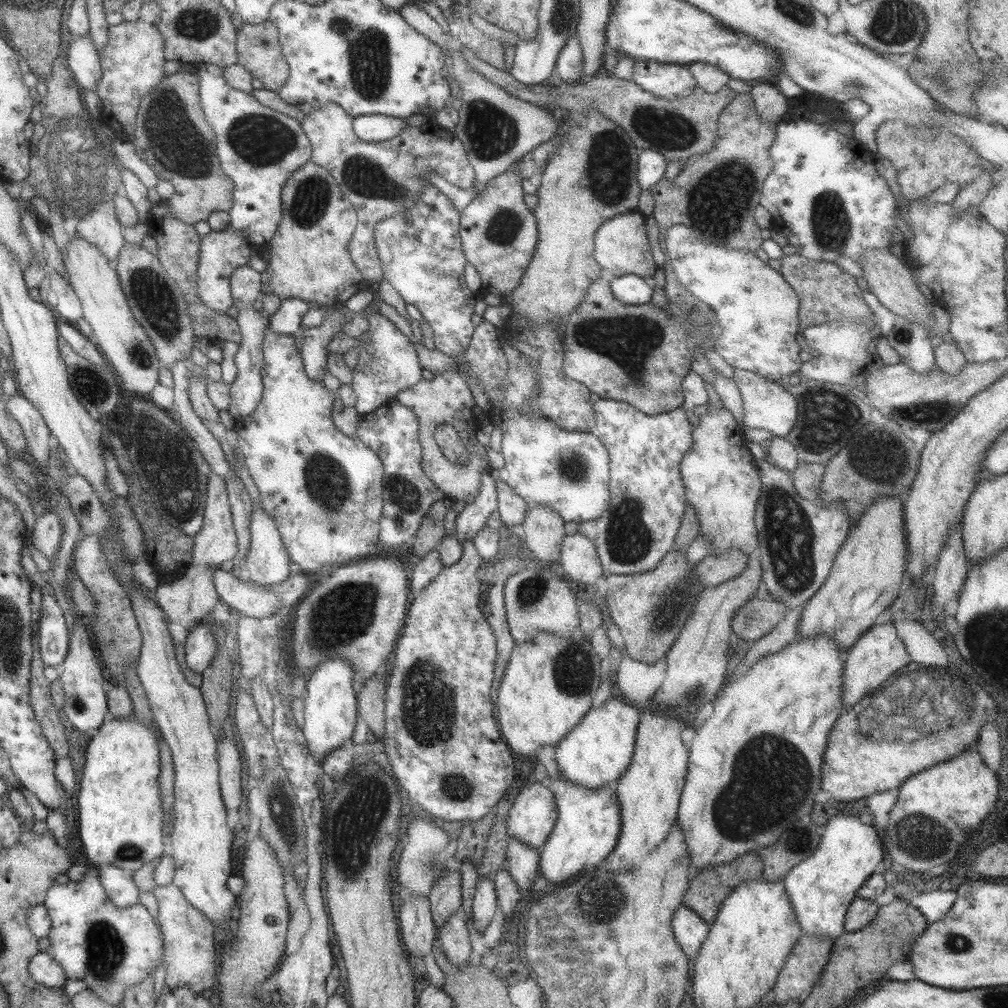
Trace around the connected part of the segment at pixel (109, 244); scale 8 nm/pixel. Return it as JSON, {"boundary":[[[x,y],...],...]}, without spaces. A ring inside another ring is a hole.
{"boundary":[[[107,201],[98,202],[90,212],[80,217],[76,227],[76,235],[97,247],[108,262],[119,258],[126,243],[123,234],[124,227],[117,221],[113,206]]]}

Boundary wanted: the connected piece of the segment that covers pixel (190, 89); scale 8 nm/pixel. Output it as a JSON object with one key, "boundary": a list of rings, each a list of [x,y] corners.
{"boundary":[[[177,70],[173,74],[165,75],[157,86],[140,100],[133,133],[133,148],[135,148],[135,154],[151,166],[158,180],[169,181],[172,184],[175,191],[165,202],[174,218],[181,223],[193,224],[206,221],[215,211],[230,210],[234,186],[229,176],[220,167],[215,154],[214,138],[213,128],[207,124],[201,110],[199,78],[195,73]]]}

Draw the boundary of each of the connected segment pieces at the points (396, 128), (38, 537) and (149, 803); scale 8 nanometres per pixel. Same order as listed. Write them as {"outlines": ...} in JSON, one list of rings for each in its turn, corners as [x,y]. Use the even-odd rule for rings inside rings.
{"outlines":[[[[365,114],[352,118],[355,136],[363,142],[381,142],[397,136],[405,127],[405,120],[381,114]]],[[[47,508],[36,518],[35,526],[31,531],[35,550],[39,550],[49,561],[53,560],[61,543],[61,533],[63,533],[61,521],[63,520],[53,510]]],[[[134,716],[125,717],[123,719],[106,718],[102,725],[95,731],[91,732],[91,738],[88,741],[87,749],[84,754],[84,766],[82,769],[82,778],[79,780],[79,790],[75,797],[77,805],[77,822],[79,823],[79,840],[83,845],[85,856],[95,864],[95,866],[113,865],[130,871],[137,870],[145,864],[151,862],[153,858],[163,854],[163,833],[161,833],[161,824],[164,823],[164,811],[161,807],[161,797],[159,797],[159,783],[157,778],[159,774],[159,750],[157,747],[158,736],[156,732],[145,725],[139,723]]]]}

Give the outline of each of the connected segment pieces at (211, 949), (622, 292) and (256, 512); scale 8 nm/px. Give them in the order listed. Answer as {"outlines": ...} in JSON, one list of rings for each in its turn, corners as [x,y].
{"outlines":[[[[173,883],[155,885],[152,894],[158,904],[157,920],[163,935],[164,984],[171,990],[187,987],[196,993],[214,989],[219,964],[215,926],[201,911],[185,900],[182,892]]],[[[625,274],[614,277],[609,287],[613,297],[623,304],[640,305],[649,303],[653,294],[653,285],[640,276]]],[[[261,506],[251,508],[249,535],[245,578],[259,586],[271,587],[283,582],[292,573],[292,563],[273,518]]]]}

